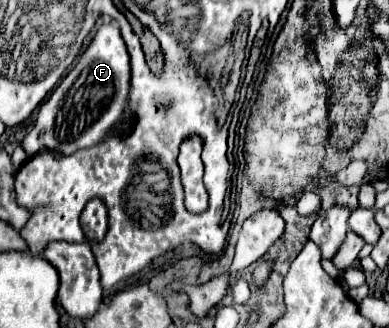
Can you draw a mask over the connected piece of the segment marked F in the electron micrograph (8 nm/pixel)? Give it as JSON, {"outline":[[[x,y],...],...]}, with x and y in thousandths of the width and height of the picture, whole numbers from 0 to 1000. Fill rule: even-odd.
{"outline":[[[262,76],[226,149],[170,223],[134,290],[103,320],[98,363],[82,405],[51,436],[72,479],[82,479],[103,448],[123,448],[159,473],[190,466],[201,454],[237,448],[252,436],[272,399],[308,363],[324,332],[334,271],[334,186],[308,88],[288,76]]]}

